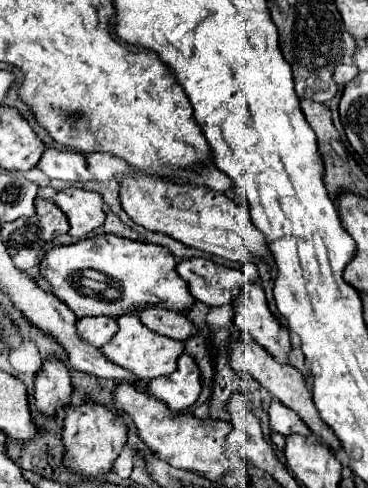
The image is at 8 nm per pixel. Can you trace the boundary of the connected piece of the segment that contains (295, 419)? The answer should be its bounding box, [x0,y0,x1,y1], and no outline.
[269,400,311,436]

